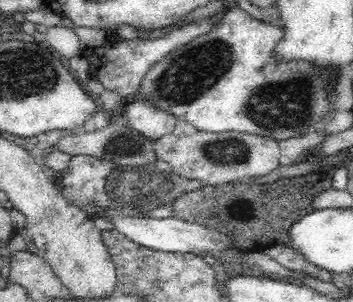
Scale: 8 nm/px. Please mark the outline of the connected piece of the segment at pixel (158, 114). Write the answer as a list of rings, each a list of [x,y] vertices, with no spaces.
[[[138,98],[124,104],[124,116],[128,125],[154,141],[174,132],[178,119],[173,114]]]

